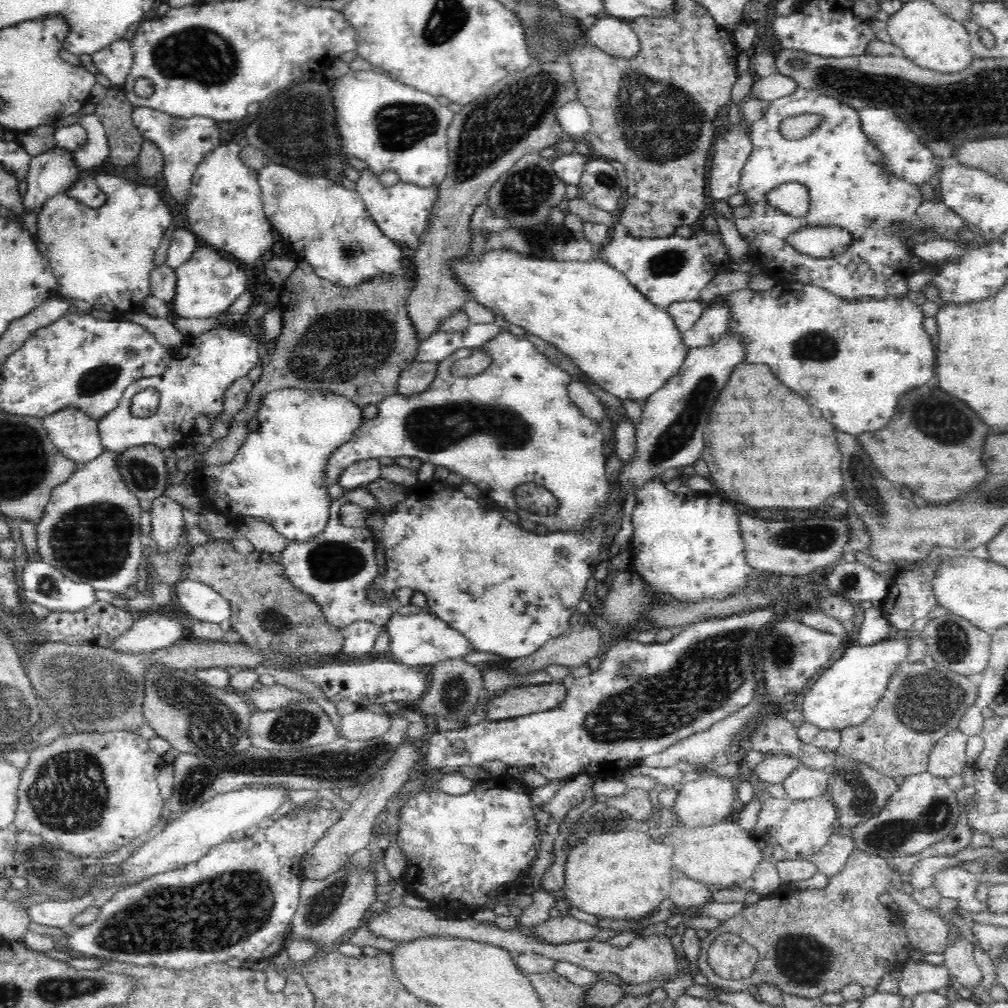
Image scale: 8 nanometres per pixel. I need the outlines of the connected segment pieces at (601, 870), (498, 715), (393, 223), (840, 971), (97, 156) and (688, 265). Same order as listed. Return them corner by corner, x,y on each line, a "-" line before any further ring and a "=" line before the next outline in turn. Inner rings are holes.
622,830
590,835
570,848
565,864
564,892
571,904
597,917
638,921
669,898
672,845
656,842
647,832
=
559,680
512,688
489,701
485,717
492,721
504,721
546,710
558,710
564,704
566,694
568,690
=
367,167
360,172
355,191
360,195
368,213
380,230
388,238
392,238
400,246
406,248
408,261
411,267
414,267
414,254
429,230
429,221
435,204
439,200
438,185
424,187
398,181
393,186
383,186
378,175
372,174
372,170
=
854,849
848,857
844,868
830,877
825,889
806,889
784,892
780,896
761,898
756,903
745,905
744,910
709,930
708,935
701,940
701,949
698,955
698,969
716,988
724,992
747,991
750,986
760,986
768,982
779,988
783,993
801,996
807,999
818,999
820,995
837,992
847,984
860,984
862,987
876,987
886,972
891,971
894,964
909,962
909,944
900,915
884,906
880,896
892,888
891,869
885,858
-
734,933
740,935
748,944
751,944
759,954
754,972
750,978
732,980
722,978
714,972
708,964
708,953
712,941
720,934
=
86,114
77,123
87,132
84,146
73,151
79,174
82,174
106,161
109,155
109,140
104,125
95,114
=
622,224
612,226
611,238
596,252
597,258
623,273
648,301
660,310
675,302
699,300
708,282
729,268
731,260
721,234
696,230
691,238
635,238

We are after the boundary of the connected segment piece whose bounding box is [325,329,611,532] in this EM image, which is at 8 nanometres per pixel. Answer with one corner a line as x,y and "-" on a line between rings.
507,329
489,341
484,349
492,362
476,376
456,377
451,373
450,368
456,360
471,355
469,348
460,348
438,362
436,376
426,390
413,395
398,393
384,398
378,404
378,416
362,422
352,438
331,454
325,466
326,483
329,486
339,483
343,470
360,459
378,459
379,456
420,458
422,463
443,466
449,472
468,478
486,498
494,500
504,510
516,512
529,526
541,523
549,532
564,528
581,531
588,520
601,515
609,505
611,489
611,483
606,478
607,458
602,451
604,434
598,422
588,419
571,401
568,385
576,378
570,378
570,374
552,364
526,338
514,336

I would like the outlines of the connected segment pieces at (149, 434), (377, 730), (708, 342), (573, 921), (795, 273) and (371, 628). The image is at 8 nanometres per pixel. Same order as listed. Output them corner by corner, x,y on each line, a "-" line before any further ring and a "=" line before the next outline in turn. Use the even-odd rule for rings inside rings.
223,325
185,340
162,374
134,381
124,390
118,406
99,420
99,435
105,450
121,453
143,444
155,444
168,450
188,440
200,414
207,414
210,420
222,414
226,390
238,378
247,377
258,364
257,345
256,339
-
147,388
155,388
160,393
158,410
148,418
138,418
130,412
131,398
=
358,709
341,718
340,736
348,740
369,740
386,734
392,728
389,714
374,714
=
724,297
716,299
710,308
704,309
700,320
690,330
683,333
686,347
712,346
720,340
720,336
728,331
732,318
732,308
=
571,915
550,917
544,924
534,928
534,935
546,943
553,945
567,942
592,940
598,936
601,928
598,925
588,924
=
797,87
792,94
772,100
766,114
760,120
752,122
748,130
752,139
752,152
740,172
740,192
746,195
746,206
750,206
753,212
747,218
738,219
735,224
748,244
748,262
760,267
761,273
778,282
796,281
819,286
848,302
866,297
880,299
890,295
906,296
910,291
907,278
914,276
915,273
910,264
910,256
915,254
913,254
913,247
906,245
908,236
898,238
898,232
906,232
906,230
910,232
916,228
920,228
918,232
921,232
922,229
926,229
922,226
932,226
928,232
933,230
936,233
945,234
952,231
960,237
963,230
974,230
964,218
946,207
938,194
926,202
922,198
919,186
889,174
883,166
885,162
882,160
880,151
864,134
857,109
828,94
820,94
811,88
-
806,113
824,116
822,126
816,128
810,136
804,136
798,140
786,140
780,134
780,122
785,118
-
785,182
801,182
808,187
810,209
808,215
803,218
790,217
776,211
766,201
767,194
-
816,226
836,226
850,232
854,240
846,251
836,257
828,258
812,258
787,244
792,234
799,232
802,228
=
354,621
352,624
341,629
344,635
342,652
350,656
368,654
374,649
374,642
380,634
381,626
372,621

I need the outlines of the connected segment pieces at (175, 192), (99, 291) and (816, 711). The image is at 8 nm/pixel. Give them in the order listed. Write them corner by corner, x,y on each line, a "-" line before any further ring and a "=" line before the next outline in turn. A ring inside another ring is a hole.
135,106
131,114
134,126
145,139
152,141
162,151
164,166
162,174
172,200
180,206
187,204
188,190
194,178
198,164
208,152
223,142
218,122
208,117
180,118
173,117
160,110
=
107,173
97,175
95,179
100,190
107,194
106,203
100,208
86,206
66,193
60,193
44,203
38,214
38,239
48,250
49,268
57,280
55,292
84,300
96,310
105,310
117,316
142,312
144,300
151,295
149,279
155,268
154,254
160,248
165,231
171,226
170,208
152,186
=
890,637
868,646
848,644
848,648
834,659
832,665
824,669
814,685
801,694
797,704
803,711
805,721
821,730
837,729
840,732
844,728
866,722
876,711
892,674
902,660
907,660
906,654
908,637

